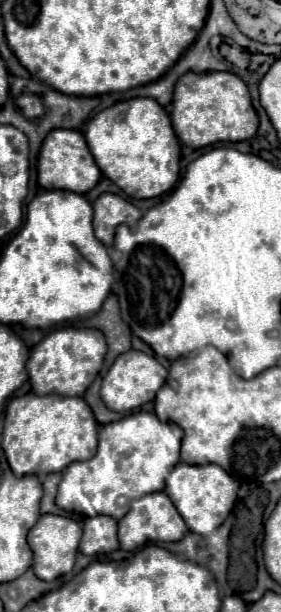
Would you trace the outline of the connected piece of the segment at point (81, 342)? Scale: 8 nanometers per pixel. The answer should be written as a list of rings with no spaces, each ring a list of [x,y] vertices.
[[[60,327],[48,333],[30,353],[26,363],[32,391],[34,393],[62,393],[68,397],[80,397],[88,389],[88,385],[98,375],[104,355],[106,355],[106,337],[100,329],[74,329]]]

